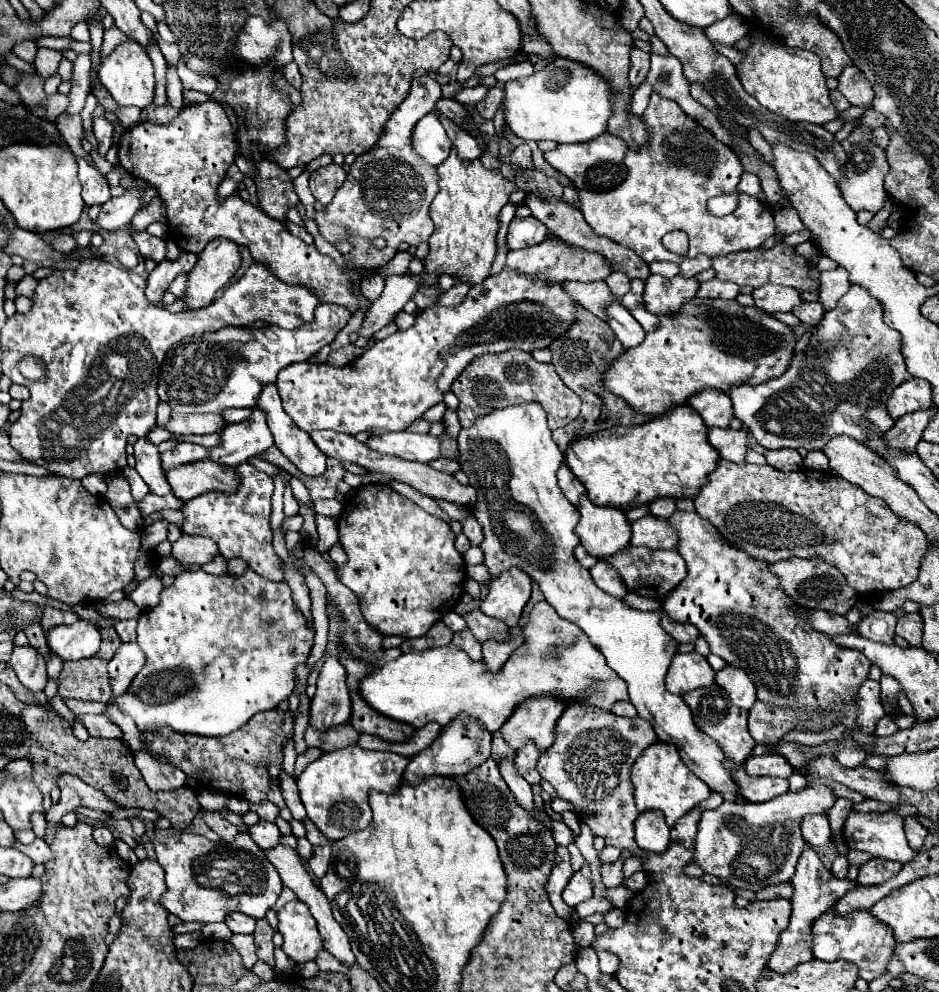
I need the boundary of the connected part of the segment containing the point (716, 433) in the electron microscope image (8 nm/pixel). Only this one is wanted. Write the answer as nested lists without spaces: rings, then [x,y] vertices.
[[[710,428],[708,434],[710,444],[720,452],[722,458],[732,460],[736,464],[746,462],[748,452],[748,434],[744,430],[732,430],[732,428]]]

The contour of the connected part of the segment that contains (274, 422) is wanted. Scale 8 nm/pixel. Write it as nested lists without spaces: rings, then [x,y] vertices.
[[[274,384],[264,386],[258,406],[268,416],[268,426],[274,436],[274,446],[306,476],[320,476],[326,470],[326,456],[316,448],[310,434],[300,432],[292,418],[284,412],[282,400]]]

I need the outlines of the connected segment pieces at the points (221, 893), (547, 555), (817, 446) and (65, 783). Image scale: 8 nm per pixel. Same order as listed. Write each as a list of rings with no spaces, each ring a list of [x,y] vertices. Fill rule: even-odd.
[[[146,822],[146,828],[146,834],[156,848],[158,864],[166,872],[166,892],[162,894],[160,904],[182,922],[222,922],[230,912],[242,912],[260,920],[274,908],[282,892],[282,880],[246,832],[238,834],[234,844],[224,844],[210,842],[196,834],[162,836],[154,830],[152,822]]]
[[[528,402],[522,406],[496,410],[476,420],[472,428],[460,430],[456,440],[460,448],[460,466],[470,484],[478,490],[474,516],[484,532],[480,548],[492,578],[500,576],[500,572],[508,570],[510,566],[522,568],[540,586],[546,602],[558,612],[558,616],[580,626],[590,642],[606,656],[608,666],[622,680],[626,680],[630,702],[638,710],[638,716],[654,726],[658,740],[676,744],[684,764],[700,780],[704,780],[712,792],[720,794],[728,802],[736,802],[740,790],[732,772],[724,766],[726,756],[720,744],[712,742],[696,728],[692,712],[684,704],[682,696],[670,694],[664,686],[664,678],[678,644],[662,630],[662,612],[640,612],[628,608],[620,598],[604,594],[604,590],[596,588],[588,570],[576,564],[574,546],[578,546],[580,538],[576,538],[572,530],[578,522],[578,512],[558,488],[556,472],[564,460],[564,454],[552,440],[552,430],[546,424],[540,404]],[[516,506],[520,506],[526,516],[532,518],[534,526],[544,530],[544,534],[508,532],[506,526],[512,526],[514,522],[506,524],[506,518],[516,516]],[[546,540],[554,540],[552,548],[536,550],[536,546],[546,544]]]
[[[850,286],[848,294],[838,300],[838,306],[824,314],[822,322],[810,336],[808,348],[794,354],[792,364],[782,376],[758,386],[738,386],[730,392],[730,400],[734,404],[734,416],[742,420],[742,424],[766,450],[824,450],[832,438],[842,434],[866,444],[874,432],[888,432],[894,426],[894,420],[888,416],[886,402],[892,390],[910,378],[912,376],[906,370],[902,356],[902,336],[884,324],[880,302],[868,296],[868,292],[860,286]],[[864,420],[870,422],[868,430],[862,428]]]
[[[60,774],[56,778],[56,786],[60,788],[60,801],[46,812],[46,818],[56,824],[64,814],[74,812],[78,806],[98,810],[98,812],[108,812],[108,814],[112,814],[118,808],[116,804],[112,804],[112,800],[108,800],[104,794],[100,794],[98,790],[94,790],[92,786],[88,786],[76,776]]]

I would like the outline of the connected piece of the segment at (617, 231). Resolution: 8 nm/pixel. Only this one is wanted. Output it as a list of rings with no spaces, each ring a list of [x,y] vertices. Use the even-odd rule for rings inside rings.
[[[652,92],[650,104],[644,112],[644,122],[650,132],[650,140],[642,150],[628,150],[626,154],[626,168],[628,178],[620,184],[620,188],[612,188],[606,192],[578,192],[580,196],[580,210],[584,214],[584,220],[598,236],[608,236],[614,242],[634,250],[640,258],[644,258],[648,264],[656,260],[670,260],[680,264],[686,258],[694,258],[698,254],[706,256],[724,256],[730,252],[740,250],[754,250],[764,244],[768,236],[774,234],[774,218],[768,206],[760,202],[754,196],[748,196],[744,192],[738,192],[736,186],[740,182],[740,176],[744,172],[738,156],[724,144],[720,144],[706,128],[702,128],[696,120],[692,120],[688,114],[682,112],[682,108],[668,98],[662,98],[660,94]],[[726,192],[738,192],[738,208],[728,216],[712,216],[706,210],[706,202],[712,196],[720,196]],[[672,230],[684,230],[690,240],[690,248],[684,256],[672,254],[664,248],[662,236]]]

